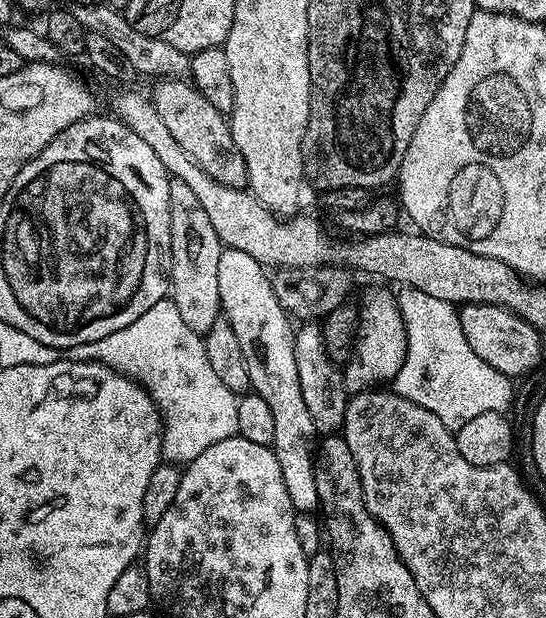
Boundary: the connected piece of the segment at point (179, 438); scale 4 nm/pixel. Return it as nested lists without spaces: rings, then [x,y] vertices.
[[[168,297],[157,301],[153,309],[145,309],[133,325],[125,325],[125,329],[117,329],[117,333],[109,333],[109,337],[101,337],[101,341],[93,341],[85,345],[73,345],[66,348],[66,358],[77,361],[103,363],[114,371],[131,376],[140,382],[151,394],[152,401],[163,417],[163,459],[174,465],[192,463],[209,445],[217,445],[217,441],[225,441],[237,434],[237,405],[239,399],[236,392],[221,385],[217,373],[209,366],[205,357],[205,349],[201,335],[189,329],[180,316],[174,301]]]

